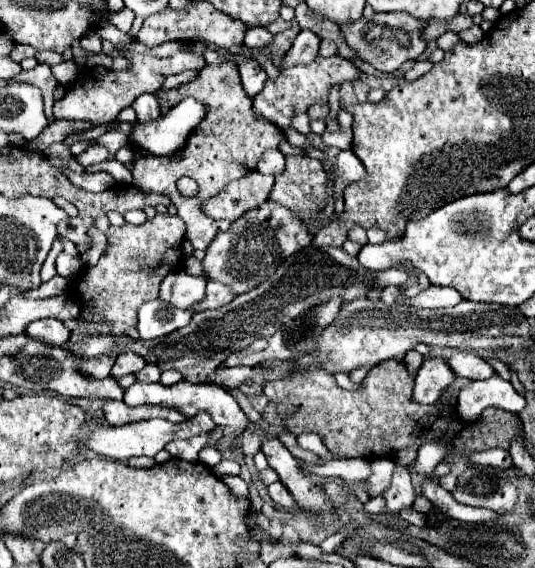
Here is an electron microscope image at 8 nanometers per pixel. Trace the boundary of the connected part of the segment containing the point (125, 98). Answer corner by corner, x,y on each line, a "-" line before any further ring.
135,41
129,44
127,58
131,62
129,70
107,70
107,72
87,72
81,74
75,84
71,86
71,90
53,104
53,116
65,118
65,120
91,120
91,122
115,122
117,114
125,108
131,106
133,100
145,92
157,92
167,74
179,74
185,70
201,70
205,66
205,58
197,56
189,50
181,50
169,58
157,58
152,54
150,48

